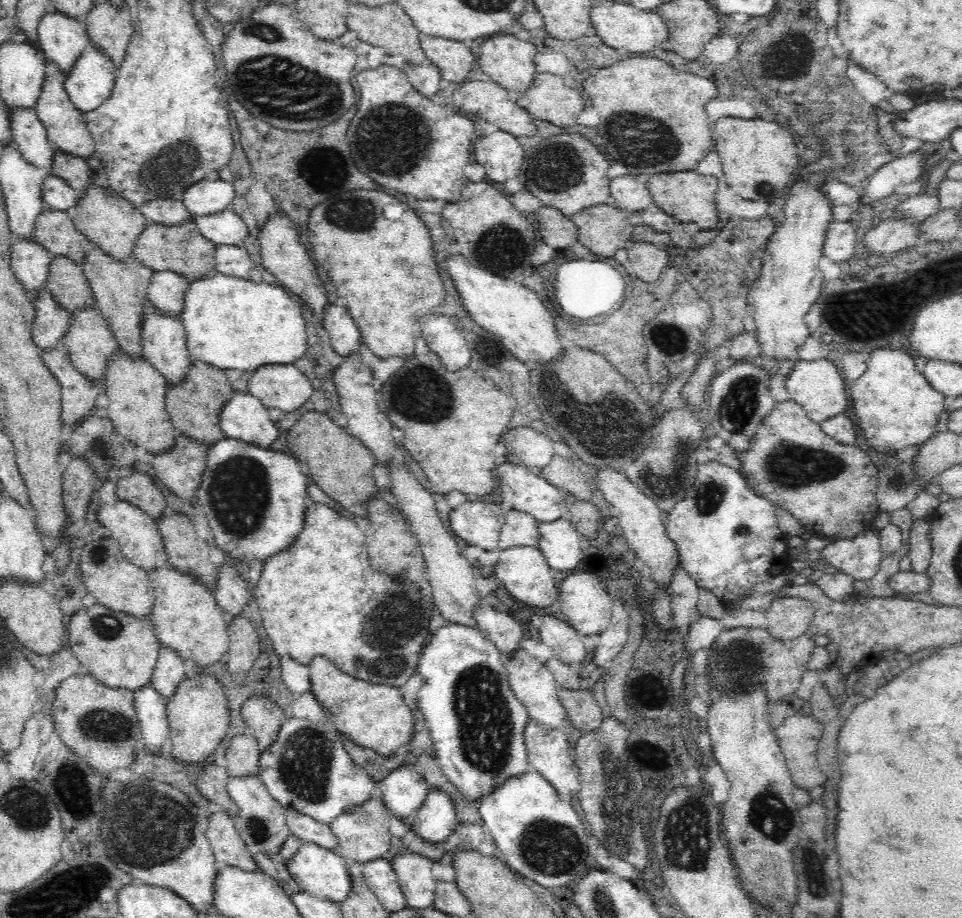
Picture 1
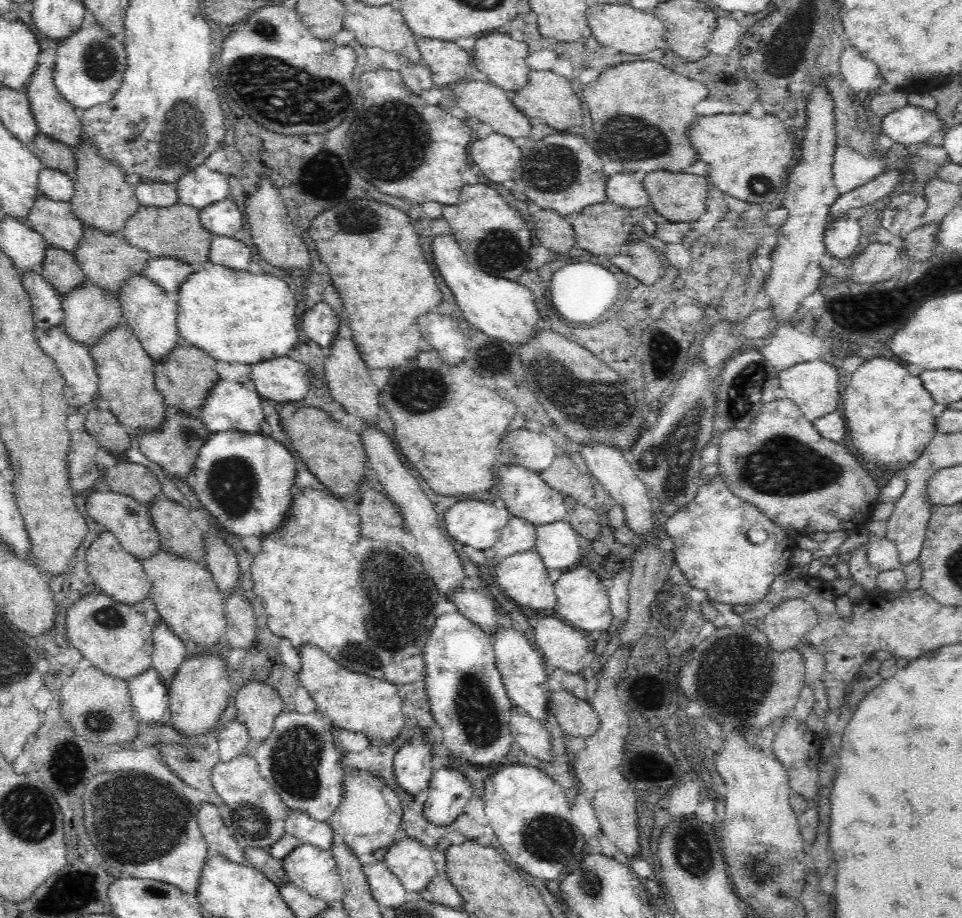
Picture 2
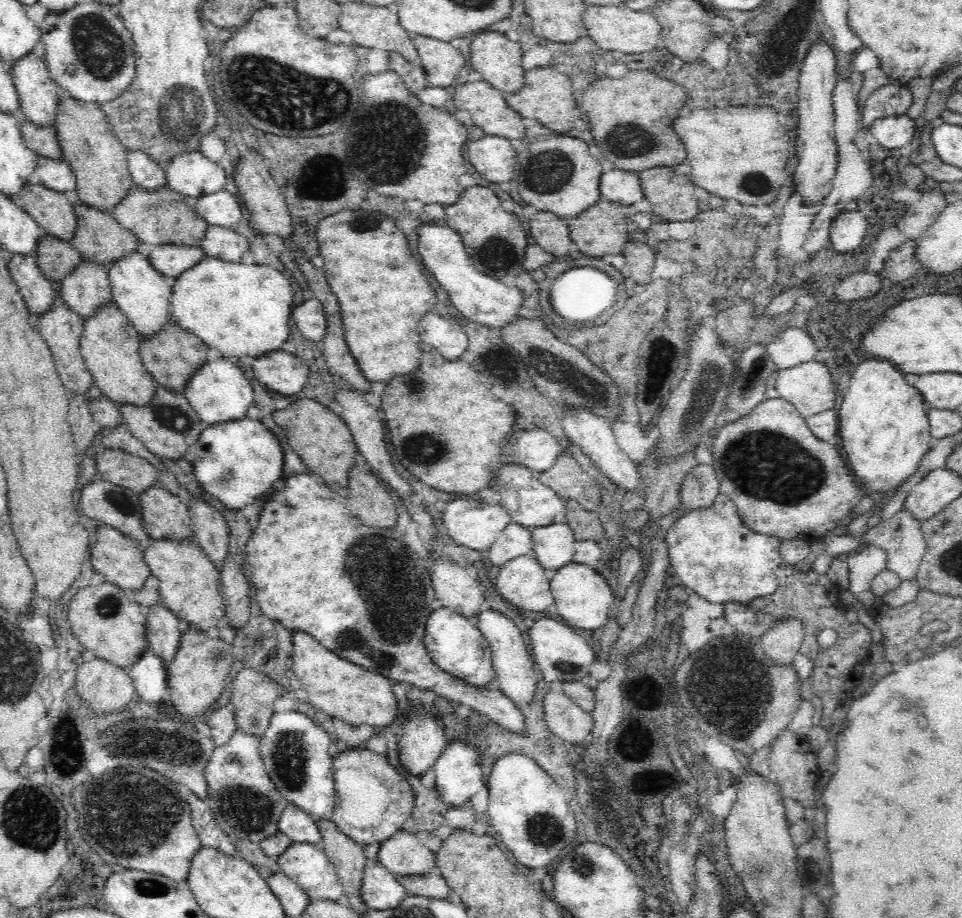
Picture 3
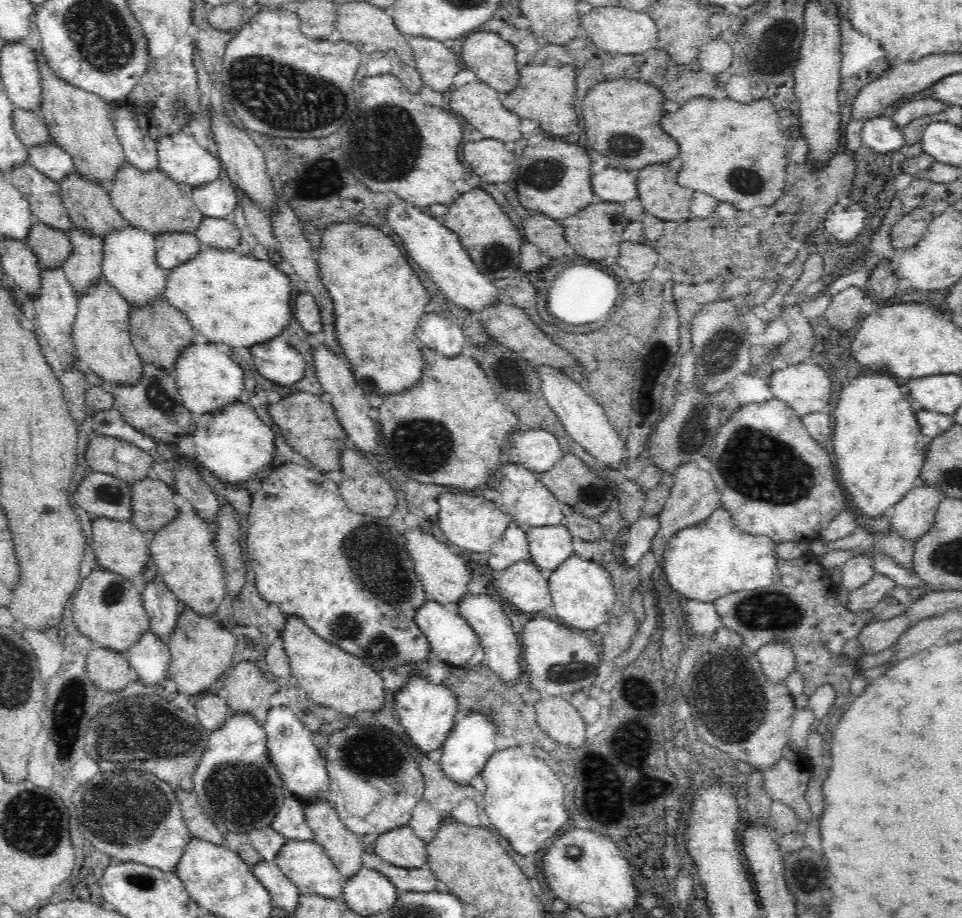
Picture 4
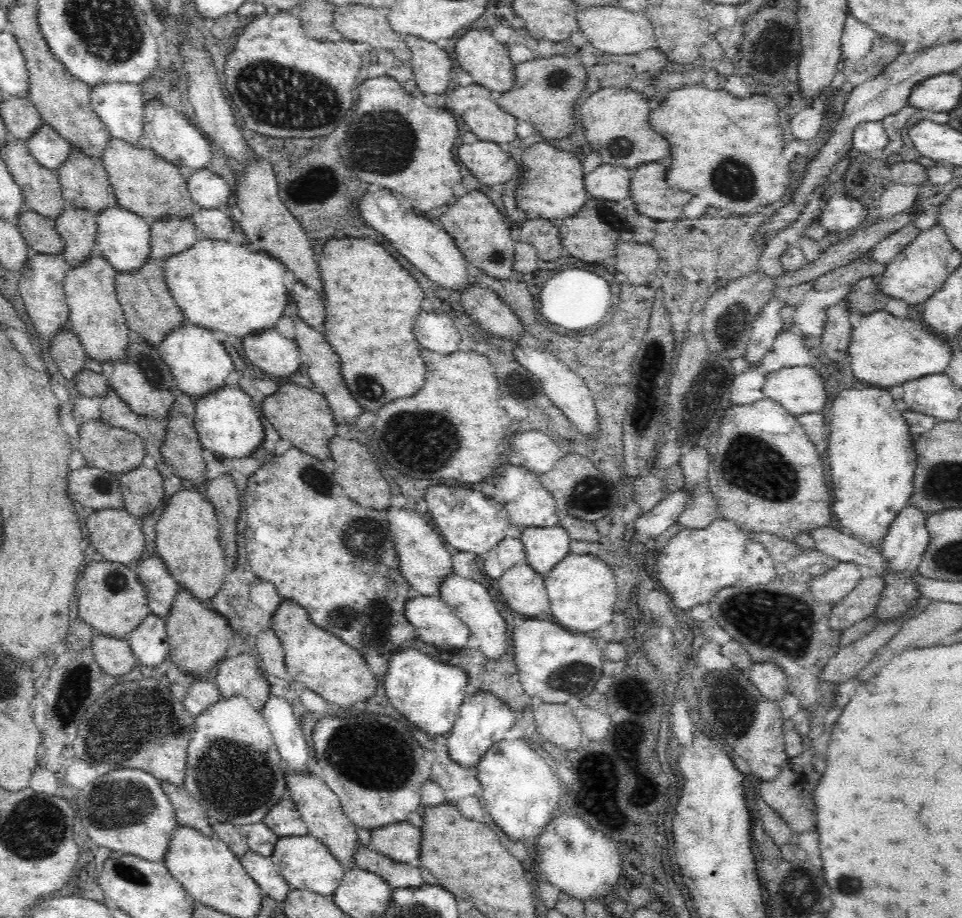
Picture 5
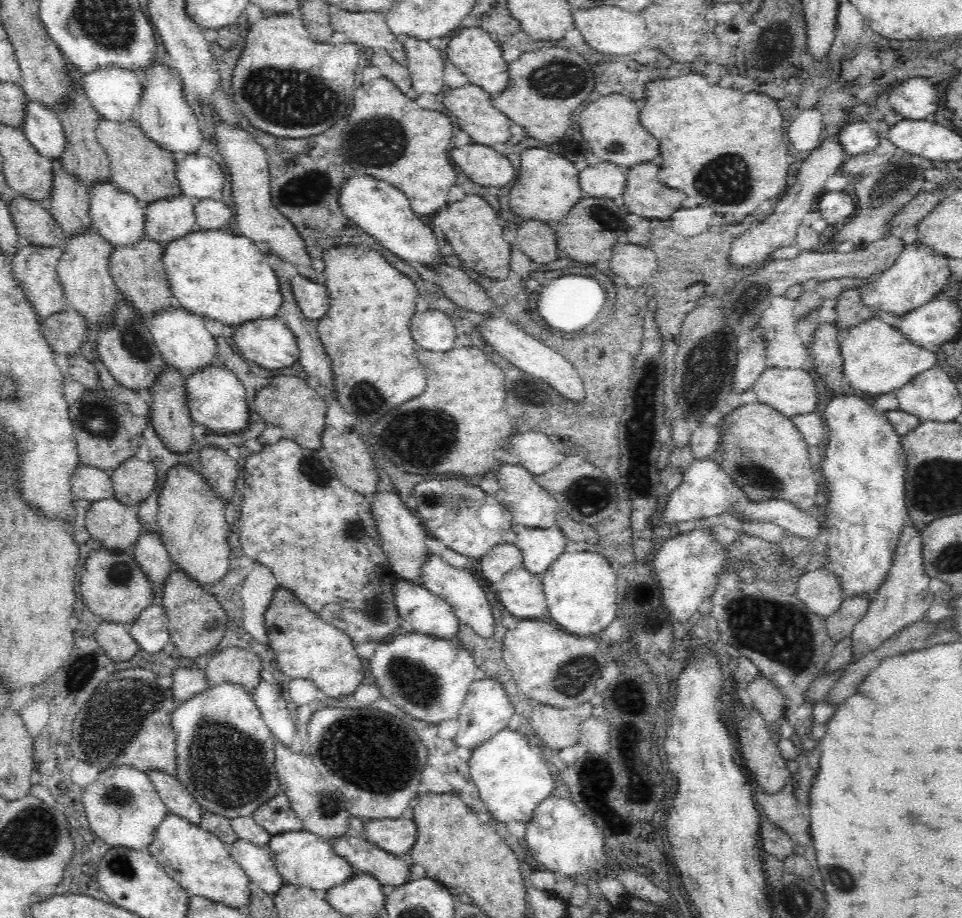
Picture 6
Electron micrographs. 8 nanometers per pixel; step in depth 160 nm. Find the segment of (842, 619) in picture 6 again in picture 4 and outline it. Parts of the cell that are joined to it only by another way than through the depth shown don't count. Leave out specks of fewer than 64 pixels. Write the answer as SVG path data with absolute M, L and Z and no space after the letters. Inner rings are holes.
M875 573L864 586L850 591L847 597L846 609L852 613L870 611L894 587L895 584L892 579Z

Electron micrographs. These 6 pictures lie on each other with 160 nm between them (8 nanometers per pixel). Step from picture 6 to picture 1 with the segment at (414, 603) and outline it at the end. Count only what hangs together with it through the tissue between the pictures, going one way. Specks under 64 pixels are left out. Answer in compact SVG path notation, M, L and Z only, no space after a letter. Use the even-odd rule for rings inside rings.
M450 621L448 625L437 628L423 648L417 672L423 680L417 696L417 708L420 708L429 727L435 757L444 775L466 800L482 799L501 783L531 771L524 744L528 711L511 689L502 653L477 626Z

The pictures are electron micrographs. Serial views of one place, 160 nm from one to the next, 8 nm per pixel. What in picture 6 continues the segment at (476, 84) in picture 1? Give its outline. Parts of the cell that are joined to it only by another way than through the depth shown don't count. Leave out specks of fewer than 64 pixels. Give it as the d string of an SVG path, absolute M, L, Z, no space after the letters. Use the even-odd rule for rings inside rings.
M468 83L460 88L449 89L444 93L443 99L444 106L450 110L452 116L456 116L459 127L469 134L472 142L491 147L506 142L511 136L511 120L492 105L492 97L493 94Z

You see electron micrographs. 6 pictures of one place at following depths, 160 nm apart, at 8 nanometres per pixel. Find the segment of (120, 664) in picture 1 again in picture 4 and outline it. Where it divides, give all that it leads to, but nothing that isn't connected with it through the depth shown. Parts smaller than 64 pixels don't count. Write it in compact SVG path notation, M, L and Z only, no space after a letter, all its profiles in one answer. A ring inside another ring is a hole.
M100 567L81 579L69 604L73 619L82 634L90 640L100 642L100 646L104 648L127 653L140 635L150 629L150 618L145 611L143 598L132 585L132 581Z

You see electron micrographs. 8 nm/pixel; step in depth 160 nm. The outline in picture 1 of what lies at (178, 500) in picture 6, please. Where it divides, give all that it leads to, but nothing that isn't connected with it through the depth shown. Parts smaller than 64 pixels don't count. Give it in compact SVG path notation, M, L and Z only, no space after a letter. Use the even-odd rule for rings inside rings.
M174 566L151 569L147 576L155 593L151 622L161 644L170 646L184 660L192 658L200 668L218 662L230 642L229 615L217 603L214 591L196 577L180 573Z

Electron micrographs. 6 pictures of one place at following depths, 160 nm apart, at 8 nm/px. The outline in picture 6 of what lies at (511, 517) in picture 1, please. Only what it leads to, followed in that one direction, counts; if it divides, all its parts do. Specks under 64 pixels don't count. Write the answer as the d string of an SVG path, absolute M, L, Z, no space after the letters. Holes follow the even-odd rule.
M514 543L495 546L480 560L482 574L492 584L492 588L508 574L509 570L523 566L522 553Z

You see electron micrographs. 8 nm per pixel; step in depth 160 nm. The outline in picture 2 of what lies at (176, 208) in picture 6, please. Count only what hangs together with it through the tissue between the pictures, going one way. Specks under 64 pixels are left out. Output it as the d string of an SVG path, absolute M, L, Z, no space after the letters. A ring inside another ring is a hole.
M170 256L150 257L143 273L156 285L161 286L166 295L175 299L180 285L194 272L192 265Z

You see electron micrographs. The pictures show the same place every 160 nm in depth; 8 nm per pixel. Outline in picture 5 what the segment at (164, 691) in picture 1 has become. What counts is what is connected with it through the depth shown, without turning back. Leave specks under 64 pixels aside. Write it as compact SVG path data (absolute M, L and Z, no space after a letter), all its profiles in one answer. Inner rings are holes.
M154 554L144 555L136 560L133 570L138 574L140 582L146 589L148 606L151 612L167 618L170 606L176 598L179 582L165 566L164 561Z

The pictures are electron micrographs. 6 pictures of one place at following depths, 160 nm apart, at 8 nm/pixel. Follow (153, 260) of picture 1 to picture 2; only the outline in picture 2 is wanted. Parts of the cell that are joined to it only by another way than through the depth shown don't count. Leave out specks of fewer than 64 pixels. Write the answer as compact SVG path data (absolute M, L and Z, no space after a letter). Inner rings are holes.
M176 202L172 206L144 206L140 204L136 212L126 220L122 235L130 244L154 256L179 258L188 264L202 264L209 260L210 244L213 234L204 228L197 208Z

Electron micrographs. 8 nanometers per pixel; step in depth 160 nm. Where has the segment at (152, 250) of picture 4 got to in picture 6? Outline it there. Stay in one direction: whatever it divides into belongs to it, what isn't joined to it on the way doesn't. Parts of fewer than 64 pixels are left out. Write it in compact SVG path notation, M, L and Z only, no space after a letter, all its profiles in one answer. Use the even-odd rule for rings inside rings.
M96 180L89 186L89 213L92 226L112 245L136 244L145 234L144 216L147 203L122 190L110 180Z

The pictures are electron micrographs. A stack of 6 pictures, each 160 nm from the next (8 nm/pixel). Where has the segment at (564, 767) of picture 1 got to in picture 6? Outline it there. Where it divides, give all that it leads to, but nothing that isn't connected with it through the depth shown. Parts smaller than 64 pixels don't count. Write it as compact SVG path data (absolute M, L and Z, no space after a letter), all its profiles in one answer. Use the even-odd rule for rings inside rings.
M282 437L272 444L264 444L258 452L250 452L244 462L244 489L243 500L241 501L241 533L239 541L243 546L243 551L248 558L262 562L264 566L268 566L274 576L278 578L277 583L285 588L290 589L310 610L318 613L322 620L332 623L336 628L345 632L354 644L358 642L366 642L373 640L376 643L383 642L384 638L388 638L388 634L392 634L393 630L398 628L398 611L396 603L394 603L394 591L392 586L398 580L395 573L390 570L388 557L386 553L380 549L378 545L378 533L374 527L374 517L370 512L369 497L344 486L344 483L334 474L334 465L332 459L328 456L326 449L322 446L310 450L300 446L291 439ZM278 528L292 528L294 534L276 534Z

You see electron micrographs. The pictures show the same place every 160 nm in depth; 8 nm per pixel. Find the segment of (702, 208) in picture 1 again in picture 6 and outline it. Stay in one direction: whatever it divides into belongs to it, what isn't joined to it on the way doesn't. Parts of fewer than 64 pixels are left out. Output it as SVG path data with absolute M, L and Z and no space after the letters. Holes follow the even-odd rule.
M650 161L631 166L625 172L623 198L632 214L649 220L666 220L680 208L682 200L686 200L686 194L676 192L659 181L659 168Z

